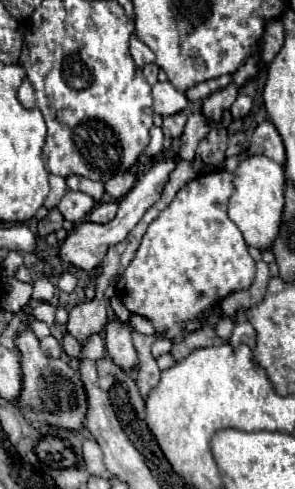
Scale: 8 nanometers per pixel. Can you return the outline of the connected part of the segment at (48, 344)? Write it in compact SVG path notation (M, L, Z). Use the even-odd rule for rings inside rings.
M52 335L44 337L40 343L42 343L42 351L44 351L48 357L60 357L60 355L62 355L62 347L60 347L58 339L54 339Z

